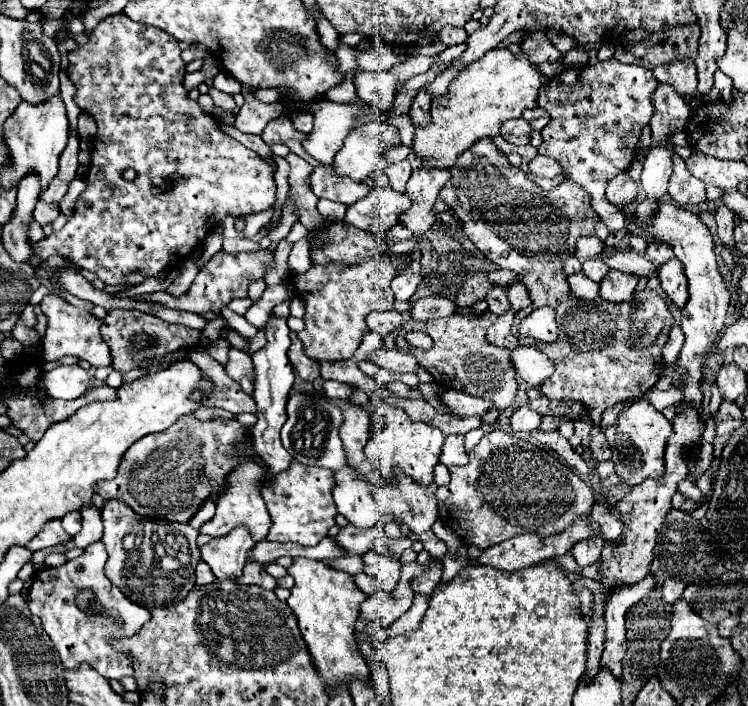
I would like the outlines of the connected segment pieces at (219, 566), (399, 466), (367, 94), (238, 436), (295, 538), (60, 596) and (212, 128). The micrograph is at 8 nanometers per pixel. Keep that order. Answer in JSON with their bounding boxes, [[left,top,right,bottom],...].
[[200,528,256,578],[364,404,446,486],[354,44,464,118],[96,416,246,522],[262,462,336,546],[28,540,152,680],[28,12,276,288]]

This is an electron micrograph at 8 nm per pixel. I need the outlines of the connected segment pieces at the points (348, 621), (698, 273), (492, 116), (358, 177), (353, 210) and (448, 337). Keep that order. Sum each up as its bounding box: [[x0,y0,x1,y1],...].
[[288,558,368,684],[642,202,730,410],[414,48,544,166],[334,120,402,182],[344,186,411,242],[396,310,518,412]]

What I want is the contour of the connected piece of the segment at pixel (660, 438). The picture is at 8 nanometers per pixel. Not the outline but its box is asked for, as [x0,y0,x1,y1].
[604,398,672,484]

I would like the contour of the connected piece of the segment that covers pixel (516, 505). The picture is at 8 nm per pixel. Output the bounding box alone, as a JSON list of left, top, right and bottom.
[436,426,600,550]

